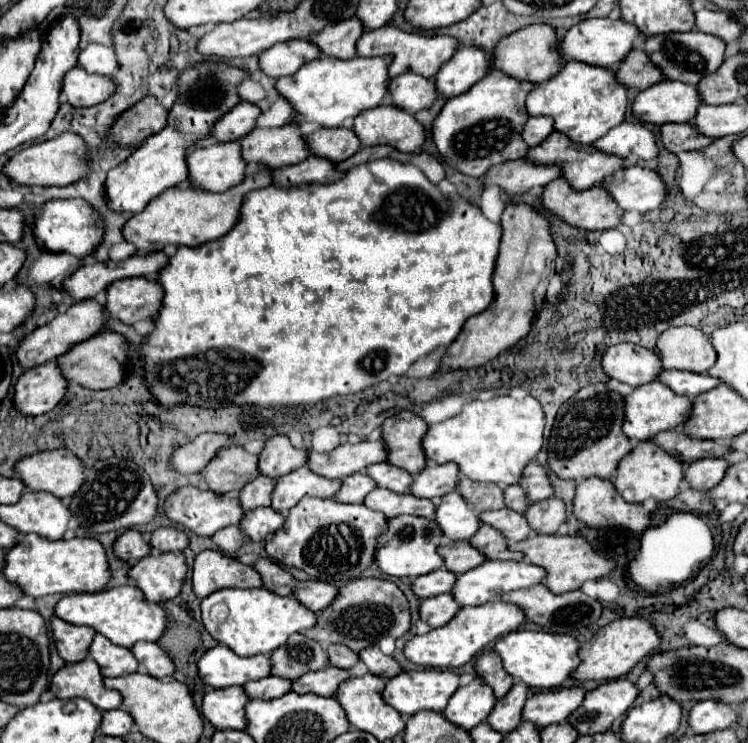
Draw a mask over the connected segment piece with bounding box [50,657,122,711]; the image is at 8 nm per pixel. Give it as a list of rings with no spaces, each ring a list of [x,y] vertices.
[[[90,657],[78,663],[66,663],[50,681],[50,689],[58,699],[86,697],[100,711],[112,711],[122,705],[122,695],[104,685],[100,667]]]

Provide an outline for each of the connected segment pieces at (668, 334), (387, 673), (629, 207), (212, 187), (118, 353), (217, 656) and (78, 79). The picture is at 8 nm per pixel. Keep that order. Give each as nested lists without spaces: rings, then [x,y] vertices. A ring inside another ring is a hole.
[[[690,325],[666,329],[658,337],[658,349],[662,353],[664,369],[706,373],[718,359],[710,337]]]
[[[378,645],[362,649],[360,651],[360,659],[366,663],[370,673],[386,677],[386,679],[392,679],[392,677],[396,677],[402,671],[400,663],[392,655],[384,655]]]
[[[626,167],[608,175],[602,183],[602,189],[620,205],[622,211],[648,213],[658,209],[664,201],[666,189],[656,171],[644,167]]]
[[[240,143],[196,147],[186,155],[188,179],[202,191],[226,191],[244,179],[246,163],[240,157]]]
[[[102,331],[70,347],[64,355],[56,359],[56,363],[66,381],[74,381],[86,389],[110,389],[122,381],[122,361],[126,359],[126,351],[122,349],[124,343],[124,337],[120,337],[118,333]]]
[[[216,645],[198,661],[200,679],[210,687],[244,685],[254,679],[270,677],[270,655],[240,657],[226,645]]]
[[[74,67],[62,79],[62,93],[72,107],[92,107],[114,93],[114,83],[104,75],[90,75],[82,67]]]

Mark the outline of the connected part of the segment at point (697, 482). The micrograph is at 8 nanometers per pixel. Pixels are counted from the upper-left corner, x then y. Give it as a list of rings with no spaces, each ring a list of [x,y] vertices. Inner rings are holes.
[[[702,459],[702,461],[694,461],[686,467],[686,481],[690,483],[692,489],[700,489],[700,491],[710,491],[714,489],[726,475],[728,469],[728,461],[726,459]]]

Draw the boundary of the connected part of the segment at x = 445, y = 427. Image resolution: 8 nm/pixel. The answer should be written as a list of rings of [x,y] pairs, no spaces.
[[[510,395],[494,397],[488,401],[474,399],[464,405],[462,413],[458,413],[452,419],[446,419],[442,423],[434,423],[428,427],[428,433],[424,437],[424,453],[434,463],[458,463],[460,471],[470,477],[472,481],[486,481],[486,483],[502,483],[502,485],[514,485],[522,479],[524,467],[538,455],[544,443],[544,411],[538,399],[532,395],[526,395],[522,399],[514,399]]]

